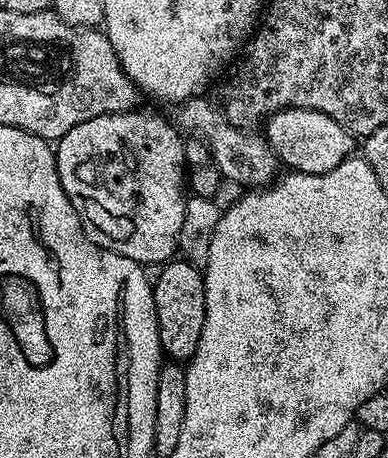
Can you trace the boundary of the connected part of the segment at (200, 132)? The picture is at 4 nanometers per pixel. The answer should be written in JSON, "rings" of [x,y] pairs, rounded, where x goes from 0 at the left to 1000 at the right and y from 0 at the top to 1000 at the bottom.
{"rings":[[[526,210],[497,212],[454,231],[456,264],[451,273],[469,293],[495,295],[505,306],[526,308],[549,343],[549,358],[572,389],[603,393],[624,408],[683,408],[716,384],[719,354],[683,310],[680,297],[662,286],[613,282],[582,262],[577,247],[557,227],[528,221]]]}

